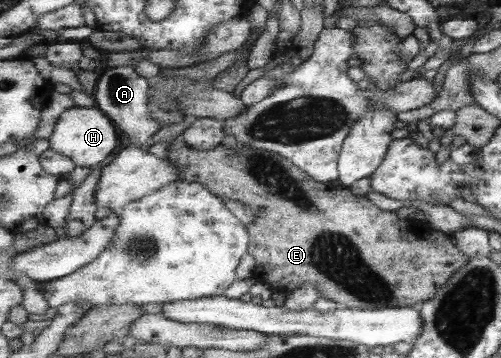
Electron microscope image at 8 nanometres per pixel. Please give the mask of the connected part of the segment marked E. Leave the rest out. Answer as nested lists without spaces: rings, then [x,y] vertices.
[[[181,134],[171,141],[168,158],[172,160],[172,163],[176,164],[176,167],[180,167],[180,171],[184,171],[181,178],[185,181],[199,182],[208,187],[208,190],[211,190],[214,194],[220,195],[223,199],[234,199],[252,206],[257,216],[256,221],[248,225],[251,233],[249,252],[256,260],[253,276],[257,282],[268,283],[272,289],[292,292],[305,284],[315,284],[315,286],[319,286],[322,297],[335,301],[338,307],[341,308],[346,307],[370,311],[382,308],[409,307],[418,304],[418,302],[424,303],[427,300],[432,300],[438,294],[438,291],[447,285],[453,273],[469,263],[469,256],[466,256],[455,245],[452,235],[437,230],[434,232],[433,229],[429,228],[426,220],[400,218],[400,215],[396,211],[381,210],[378,206],[372,204],[366,195],[354,195],[348,187],[318,182],[315,178],[306,174],[304,170],[301,170],[294,163],[288,161],[288,158],[276,152],[254,148],[253,146],[243,146],[241,144],[237,144],[235,150],[228,149],[223,145],[217,146],[212,150],[196,150],[187,145]]]

